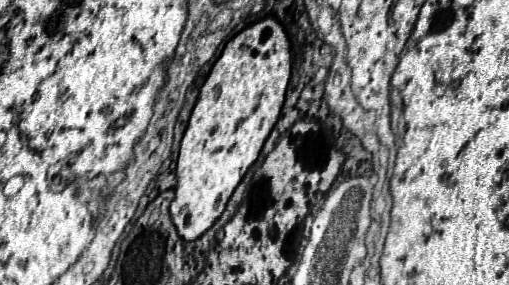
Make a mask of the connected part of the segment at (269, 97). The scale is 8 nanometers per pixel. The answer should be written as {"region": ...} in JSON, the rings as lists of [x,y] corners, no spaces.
{"region":[[[264,18],[248,26],[224,46],[200,90],[180,144],[178,184],[170,204],[170,216],[182,240],[194,242],[214,226],[232,192],[258,160],[266,138],[278,122],[290,68],[290,40],[274,18]]]}

